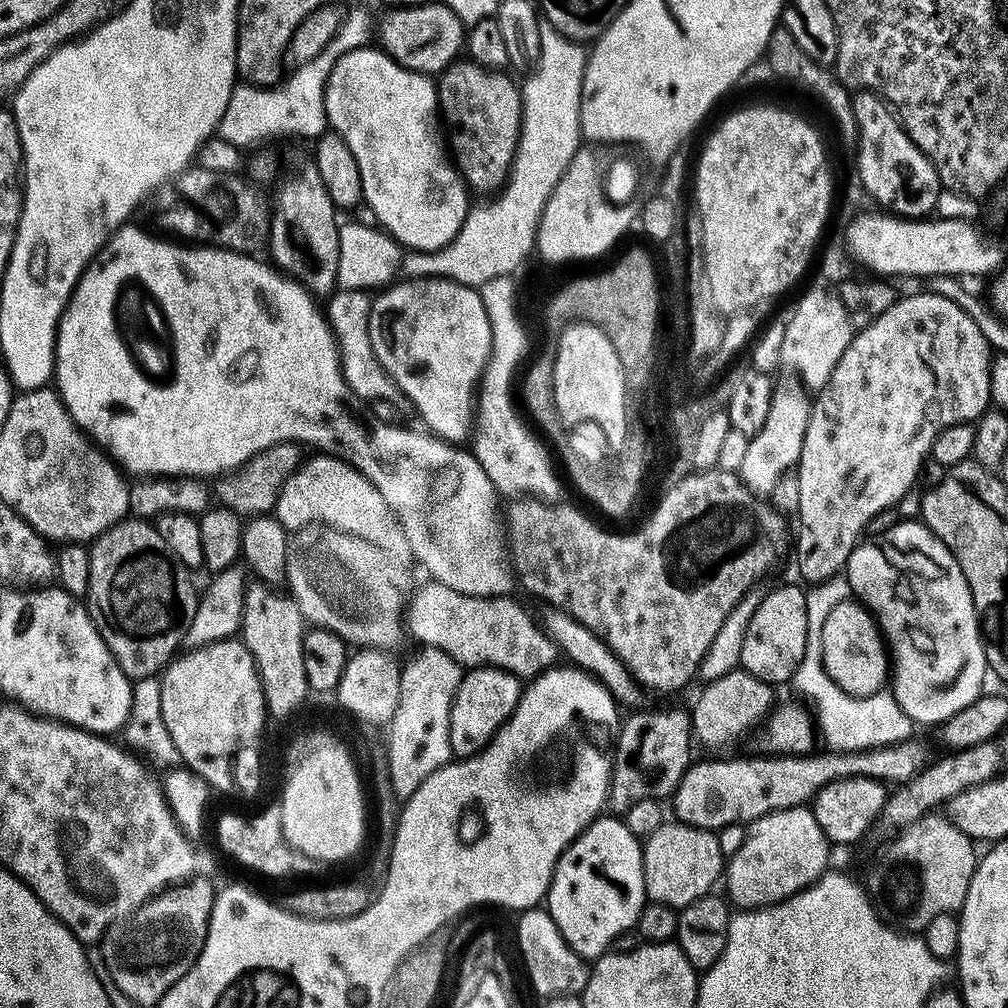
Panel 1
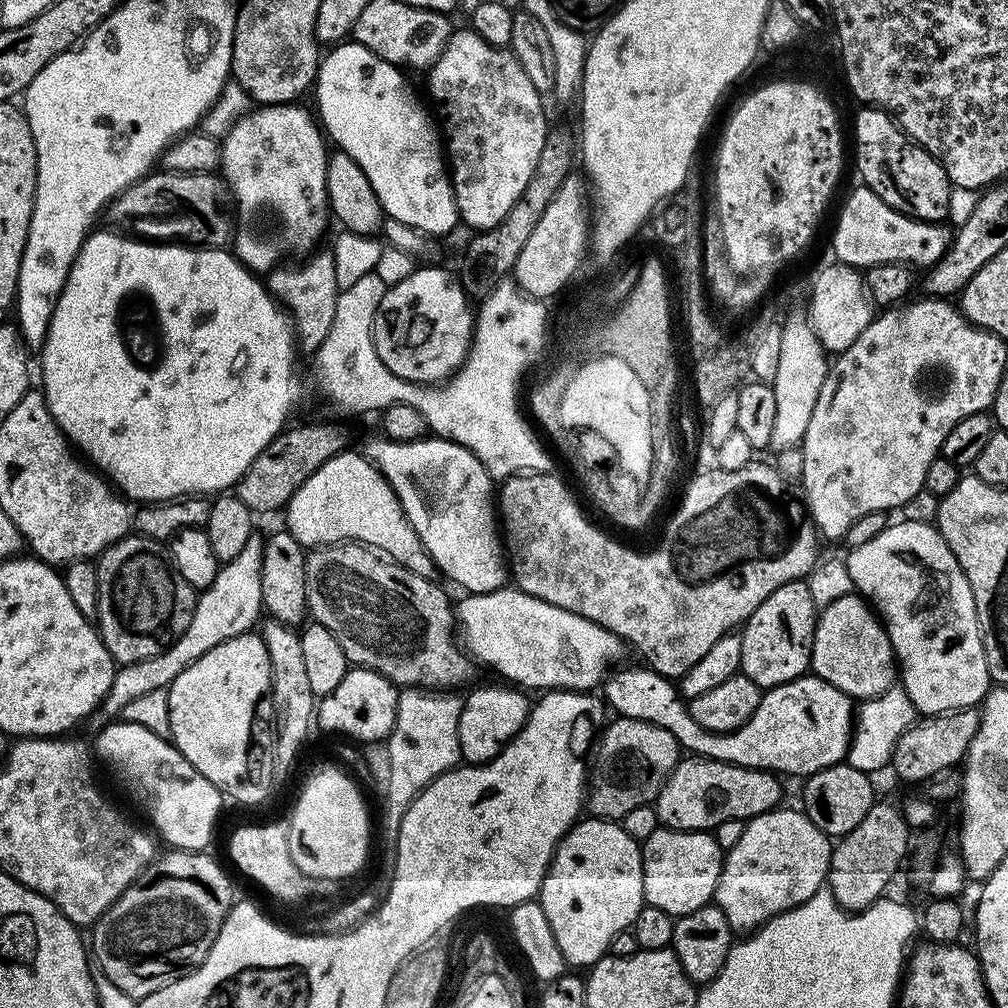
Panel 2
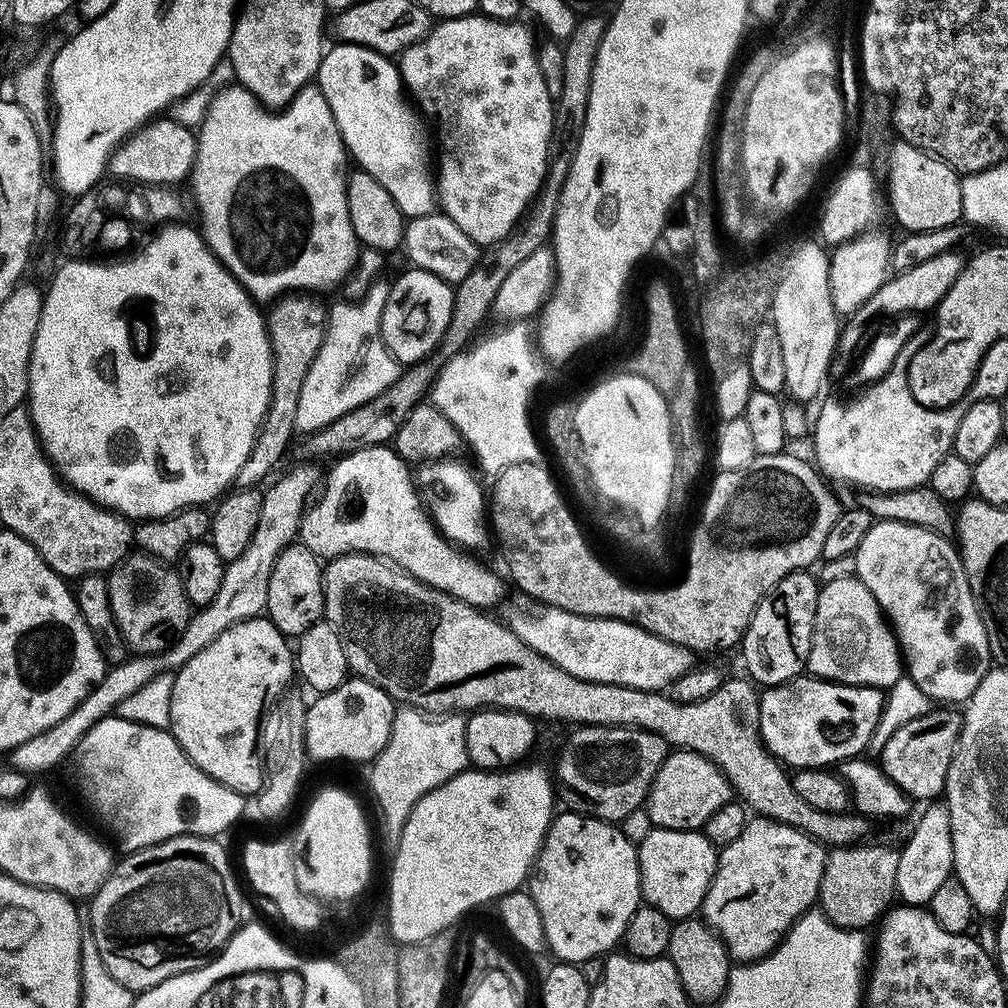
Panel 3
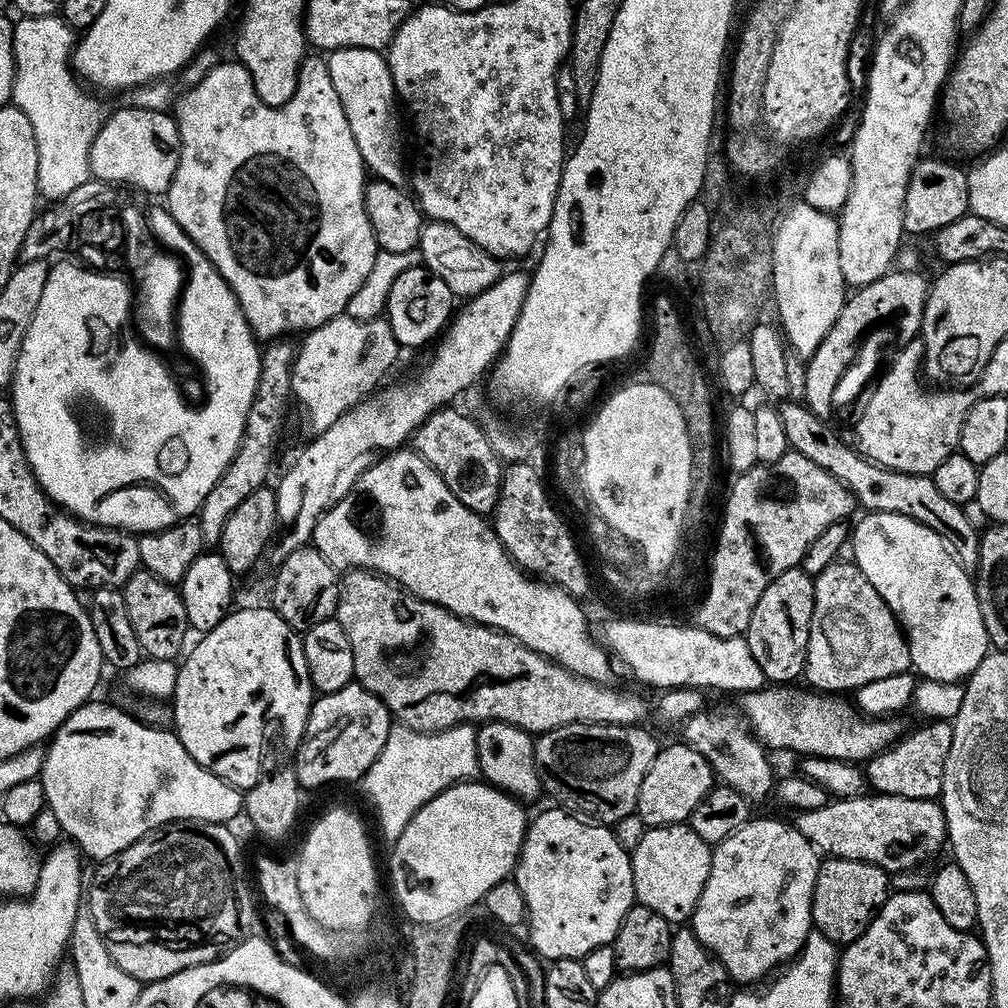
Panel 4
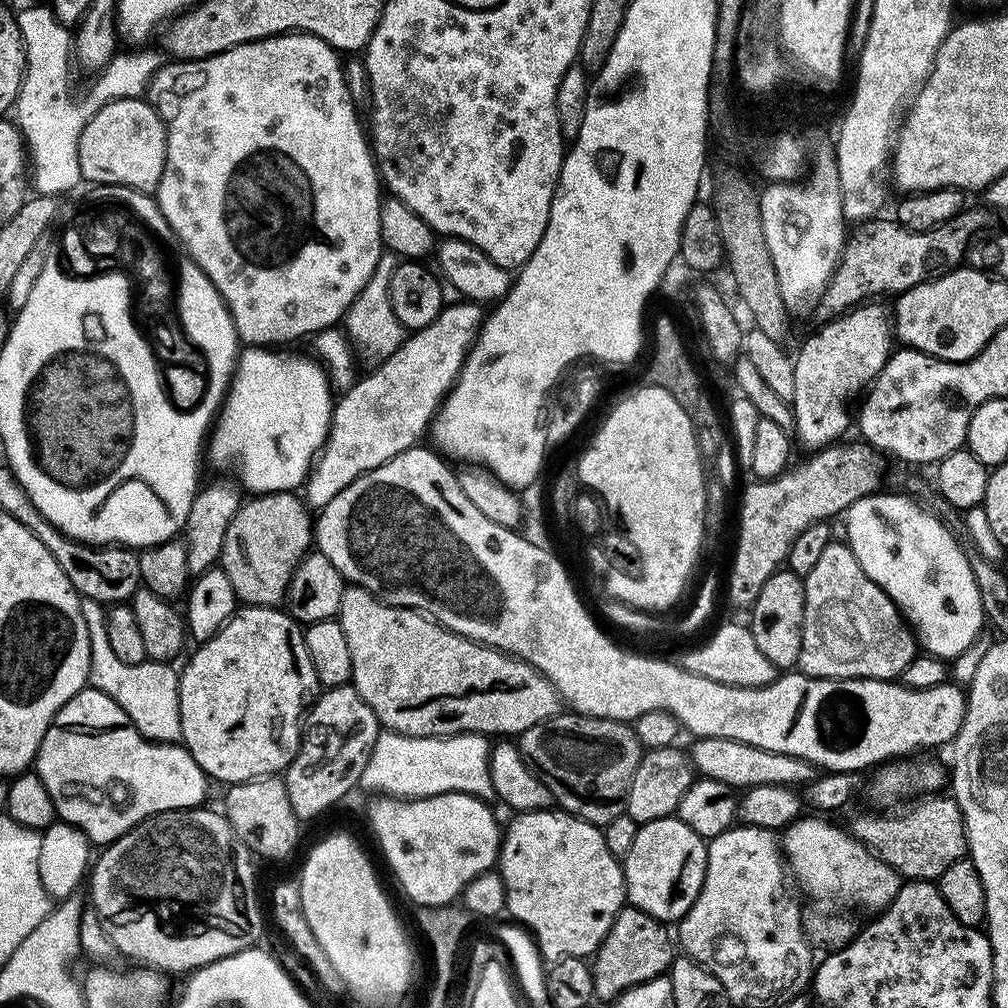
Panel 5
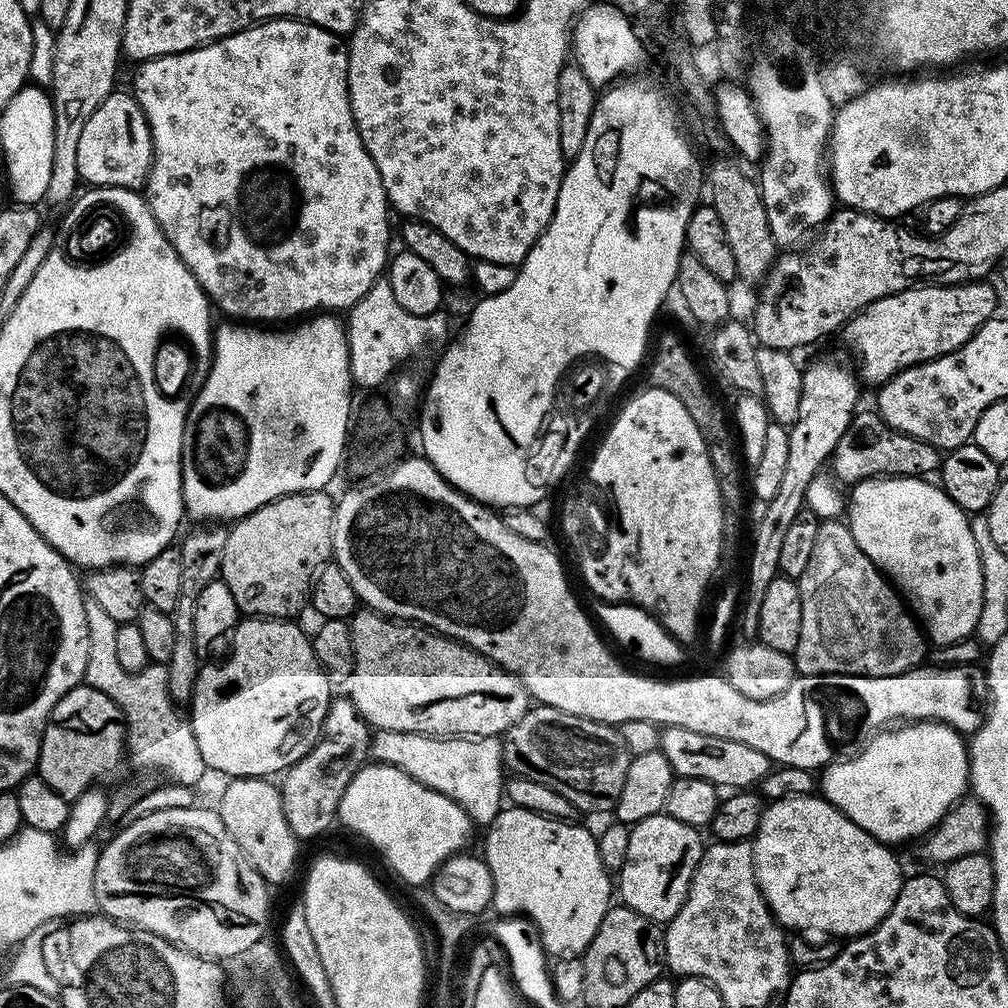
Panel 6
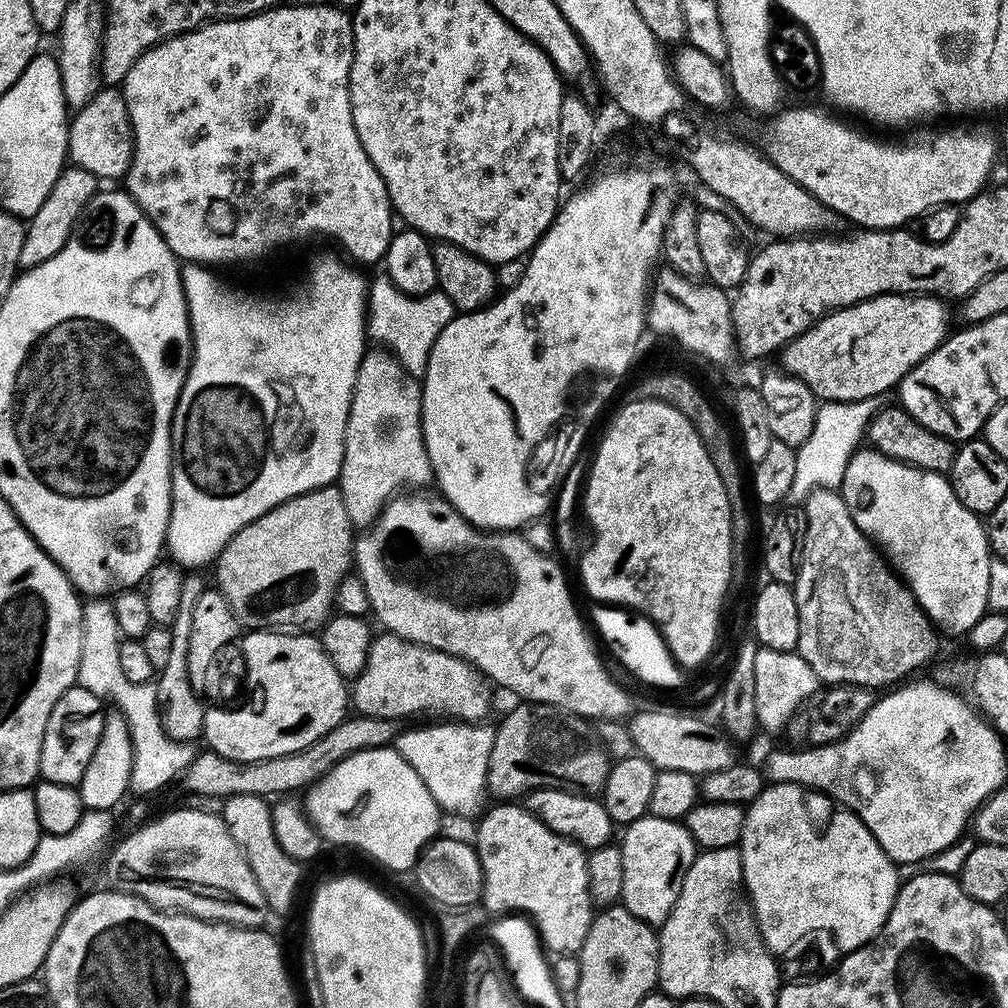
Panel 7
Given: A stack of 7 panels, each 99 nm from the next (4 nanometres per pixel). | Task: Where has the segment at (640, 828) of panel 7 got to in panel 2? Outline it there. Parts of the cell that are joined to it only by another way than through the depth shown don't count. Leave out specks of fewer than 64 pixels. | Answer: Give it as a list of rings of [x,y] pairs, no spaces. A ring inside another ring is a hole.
[[[663,826],[643,841],[644,902],[666,910],[673,918],[690,914],[715,897],[725,853],[711,831],[676,832]]]

